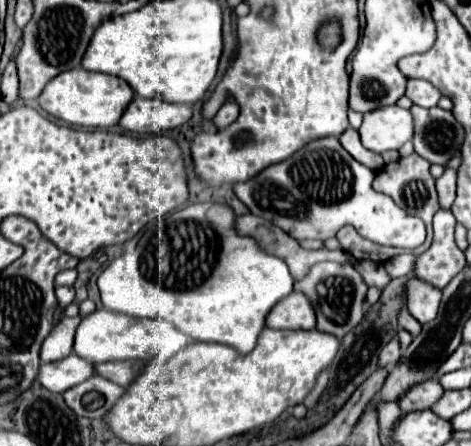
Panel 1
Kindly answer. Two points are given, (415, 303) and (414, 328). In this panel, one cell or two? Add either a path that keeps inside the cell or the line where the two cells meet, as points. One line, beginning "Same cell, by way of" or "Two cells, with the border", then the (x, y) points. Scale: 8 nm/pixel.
Two cells, with the border (405, 307), (414, 316), (414, 319), (417, 319), (422, 324)

